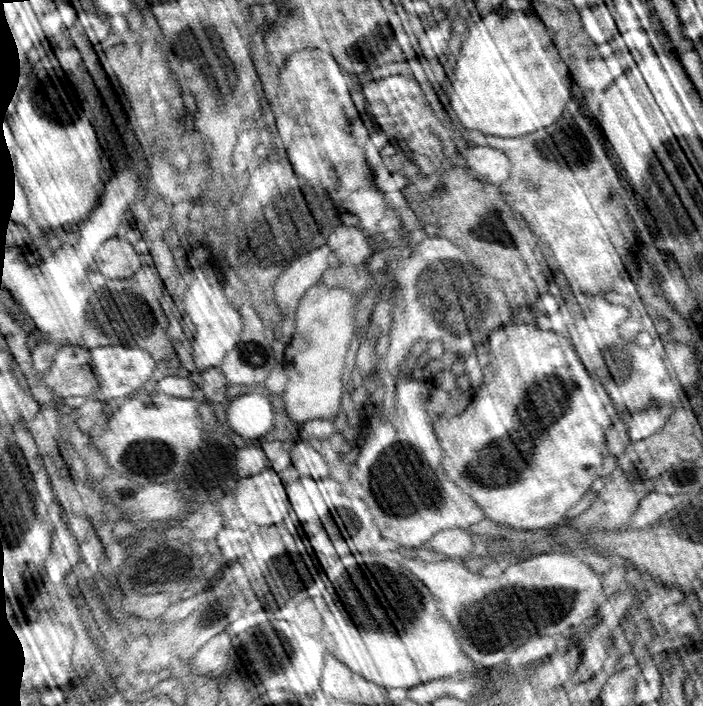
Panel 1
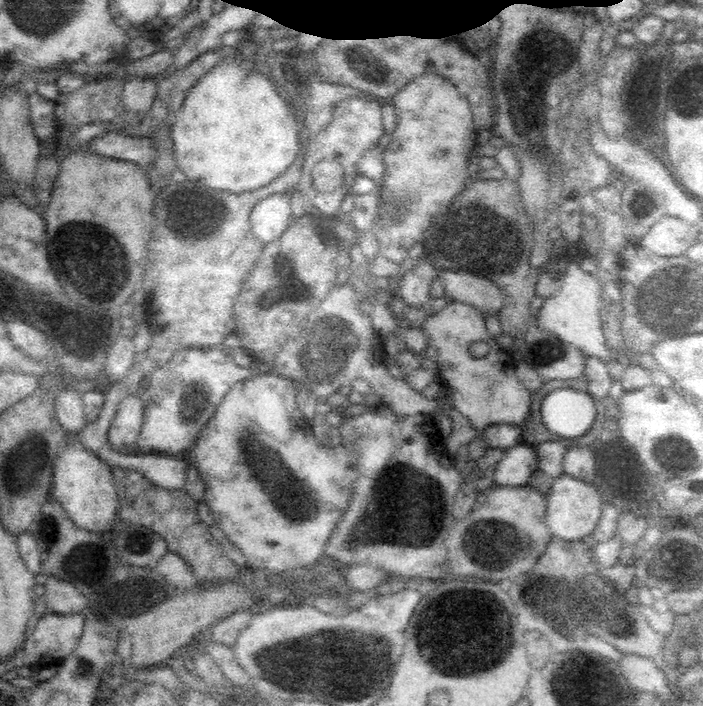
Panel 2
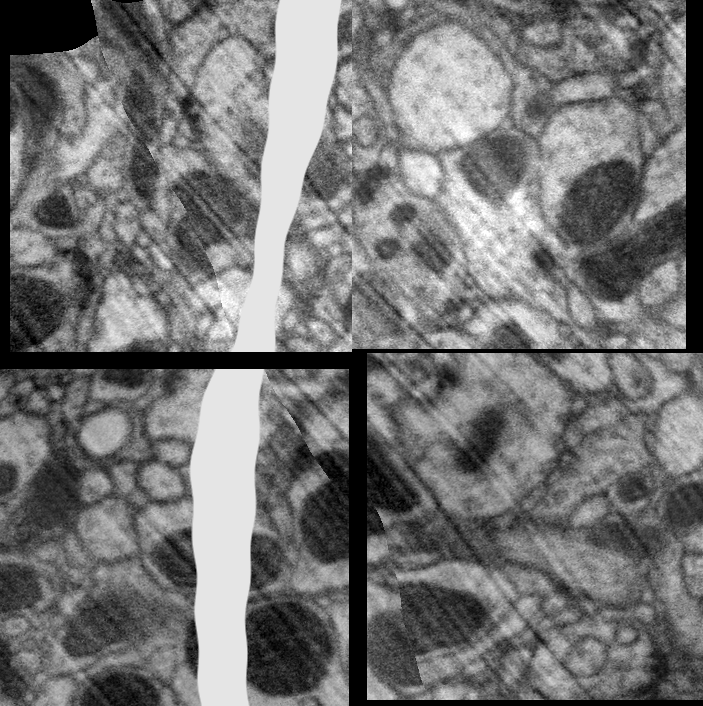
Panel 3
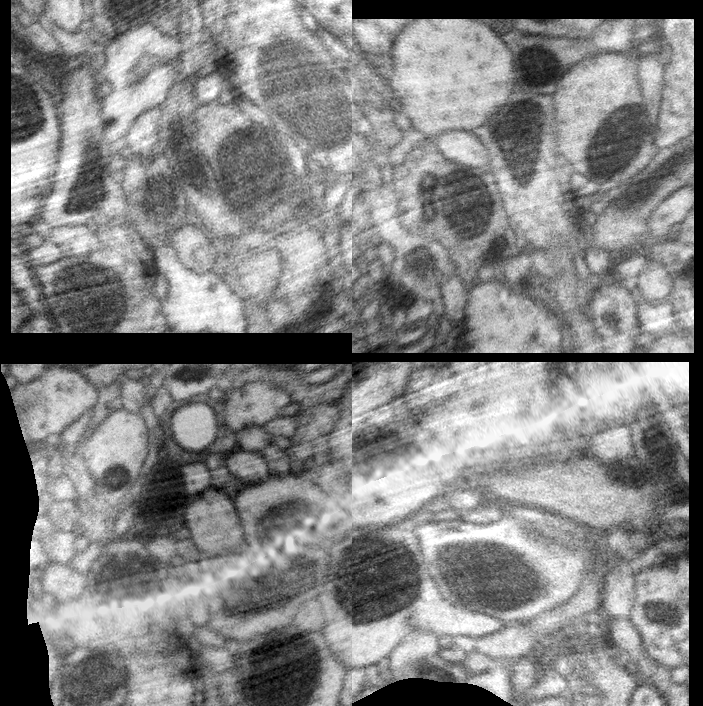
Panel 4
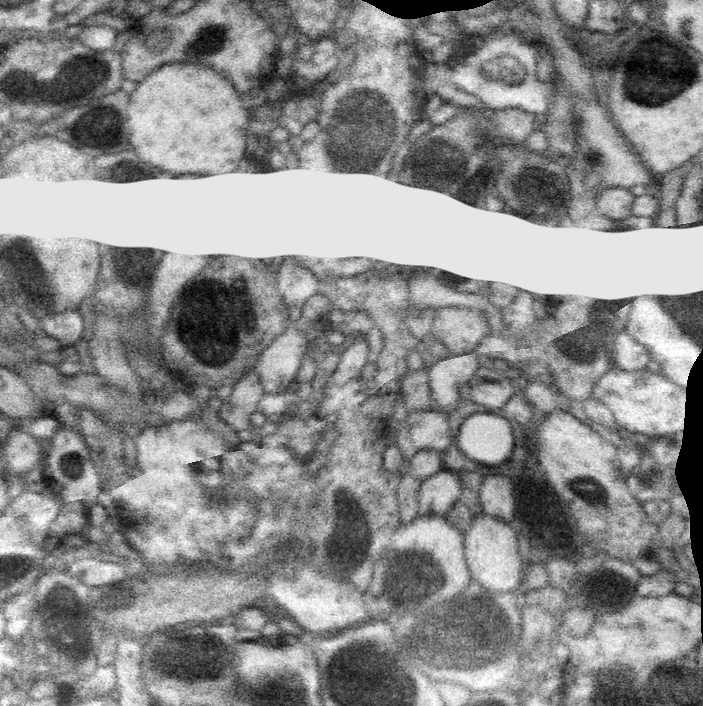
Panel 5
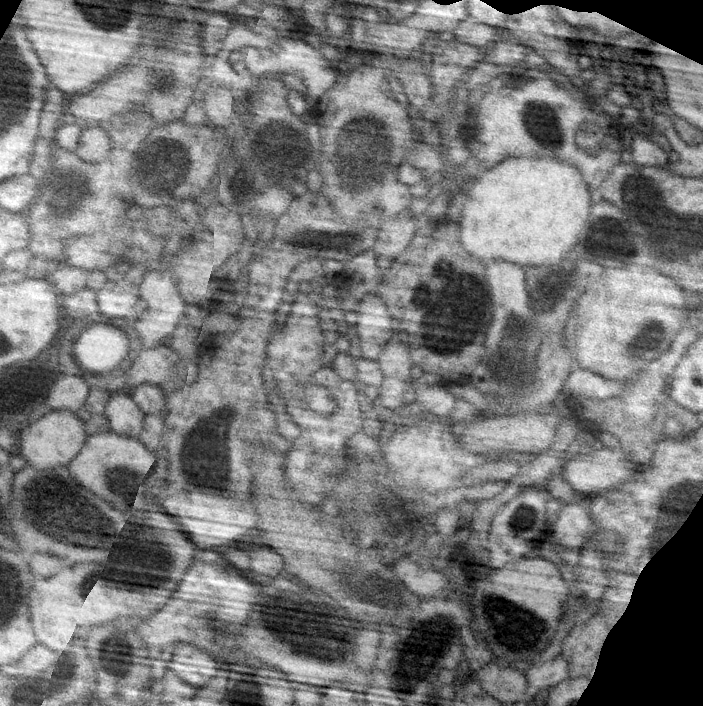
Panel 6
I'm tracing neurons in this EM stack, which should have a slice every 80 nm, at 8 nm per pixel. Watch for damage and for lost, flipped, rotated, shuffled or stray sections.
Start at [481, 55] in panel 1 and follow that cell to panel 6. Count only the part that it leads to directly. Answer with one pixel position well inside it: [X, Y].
[529, 212]

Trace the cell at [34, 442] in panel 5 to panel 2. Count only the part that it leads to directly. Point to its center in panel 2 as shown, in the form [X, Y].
[69, 406]

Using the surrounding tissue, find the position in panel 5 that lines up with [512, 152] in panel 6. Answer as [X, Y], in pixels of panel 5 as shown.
[223, 77]

